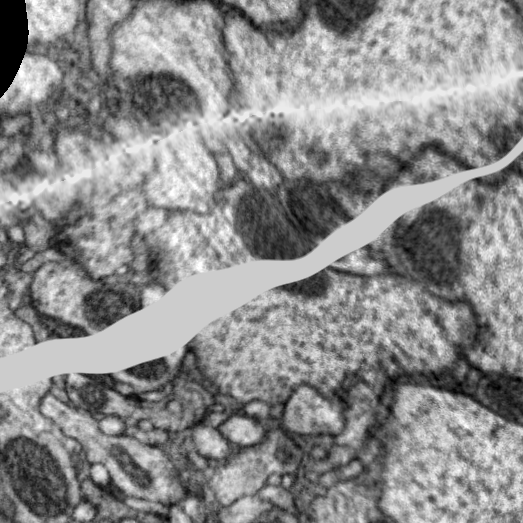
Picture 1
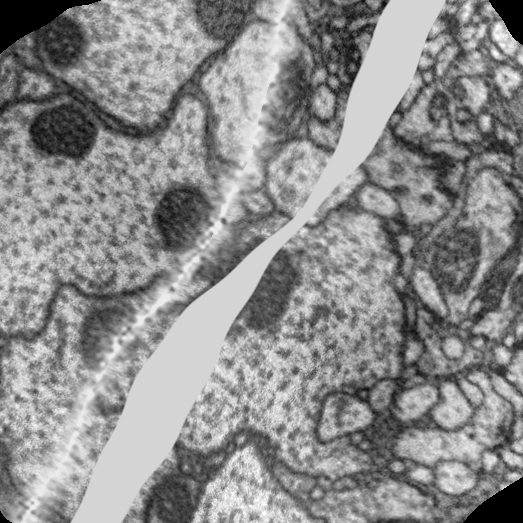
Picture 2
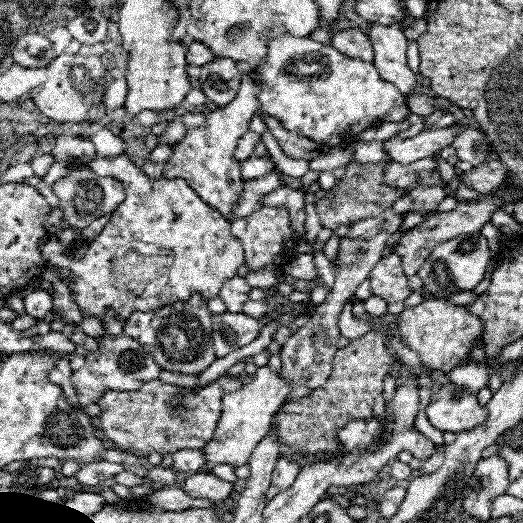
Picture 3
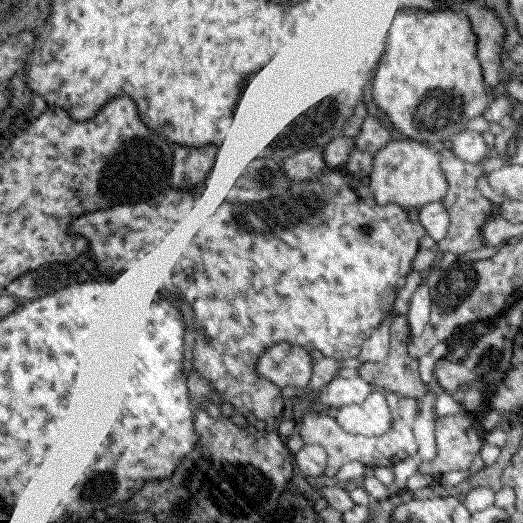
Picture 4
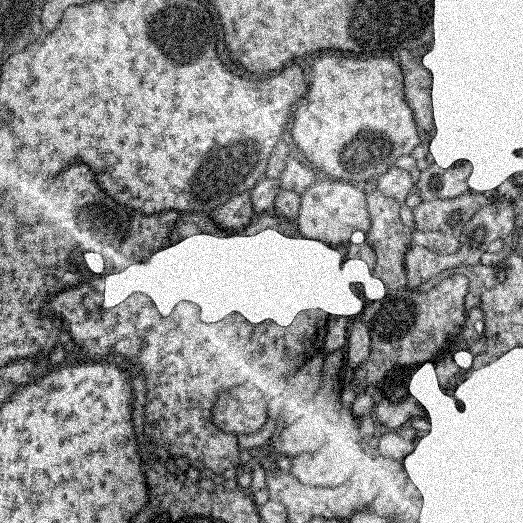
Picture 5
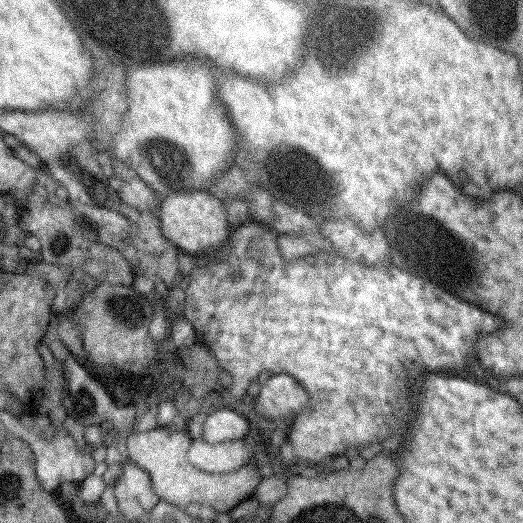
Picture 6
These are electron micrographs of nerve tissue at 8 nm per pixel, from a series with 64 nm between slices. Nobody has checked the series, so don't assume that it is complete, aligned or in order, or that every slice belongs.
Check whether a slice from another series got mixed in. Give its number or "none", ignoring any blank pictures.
3

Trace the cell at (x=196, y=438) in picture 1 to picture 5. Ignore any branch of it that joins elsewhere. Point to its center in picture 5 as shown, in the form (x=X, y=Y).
(x=331, y=466)

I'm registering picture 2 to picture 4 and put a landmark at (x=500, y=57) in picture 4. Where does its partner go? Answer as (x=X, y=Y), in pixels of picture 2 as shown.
(x=301, y=12)

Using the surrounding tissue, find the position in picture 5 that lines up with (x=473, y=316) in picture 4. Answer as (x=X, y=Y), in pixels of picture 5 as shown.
(x=417, y=355)

